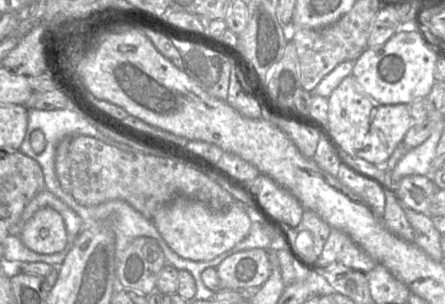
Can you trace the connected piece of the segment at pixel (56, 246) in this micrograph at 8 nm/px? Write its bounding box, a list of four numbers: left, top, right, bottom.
[19,207,67,254]

